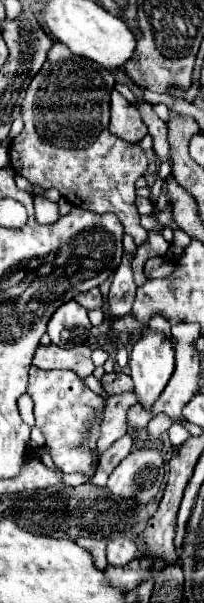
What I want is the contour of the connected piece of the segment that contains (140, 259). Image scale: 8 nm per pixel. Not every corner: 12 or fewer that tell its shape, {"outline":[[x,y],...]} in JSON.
{"outline":[[149,232],[132,262],[137,287],[147,280],[146,261],[165,258],[170,244],[161,234]]}

